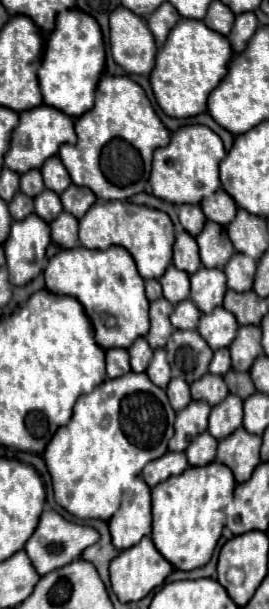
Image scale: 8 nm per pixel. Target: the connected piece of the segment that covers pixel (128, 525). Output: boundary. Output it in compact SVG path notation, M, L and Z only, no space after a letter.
M135 478L125 490L119 510L109 520L109 530L117 550L127 550L151 534L151 494L143 478Z

